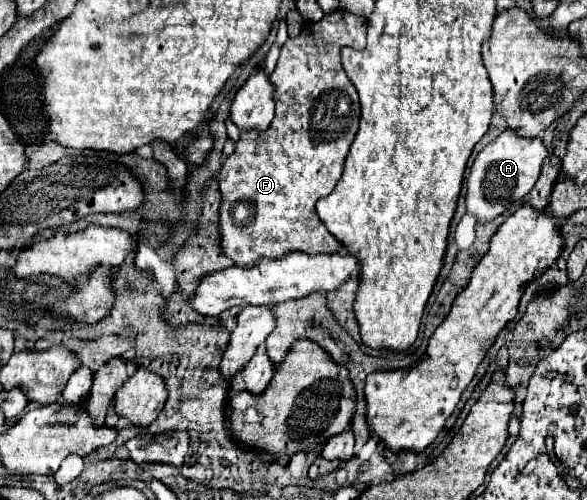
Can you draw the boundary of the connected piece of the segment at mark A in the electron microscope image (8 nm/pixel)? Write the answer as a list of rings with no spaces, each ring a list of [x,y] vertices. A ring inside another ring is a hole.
[[[505,129],[495,141],[491,141],[475,159],[467,177],[467,211],[481,221],[495,219],[507,207],[521,201],[535,181],[539,179],[541,165],[547,157],[547,149],[539,137],[519,137],[513,129]]]

